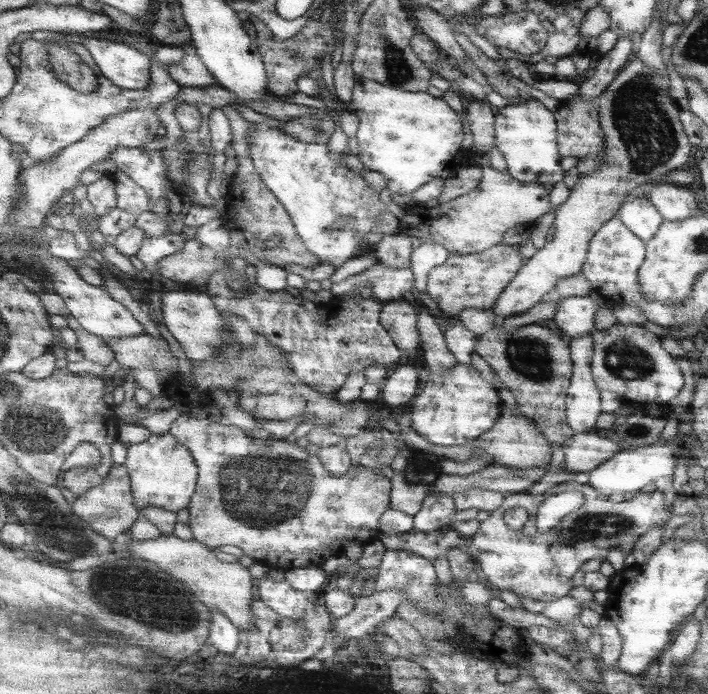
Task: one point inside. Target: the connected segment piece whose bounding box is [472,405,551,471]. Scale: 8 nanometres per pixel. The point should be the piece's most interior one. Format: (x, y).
(513, 441)

